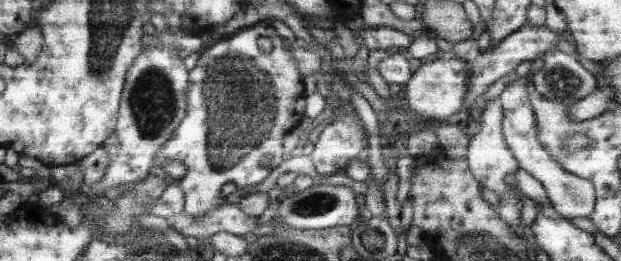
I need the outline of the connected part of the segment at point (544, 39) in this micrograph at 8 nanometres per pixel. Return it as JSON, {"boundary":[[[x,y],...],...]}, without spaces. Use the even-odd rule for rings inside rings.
{"boundary":[[[525,24],[518,31],[515,31],[505,37],[501,42],[490,45],[483,51],[474,51],[467,59],[467,72],[469,72],[469,81],[467,81],[467,95],[463,99],[463,108],[469,108],[479,94],[485,93],[485,88],[493,84],[499,78],[515,71],[517,66],[524,61],[532,62],[537,56],[545,56],[547,51],[559,46],[560,36],[547,30],[547,26],[529,26]]]}

